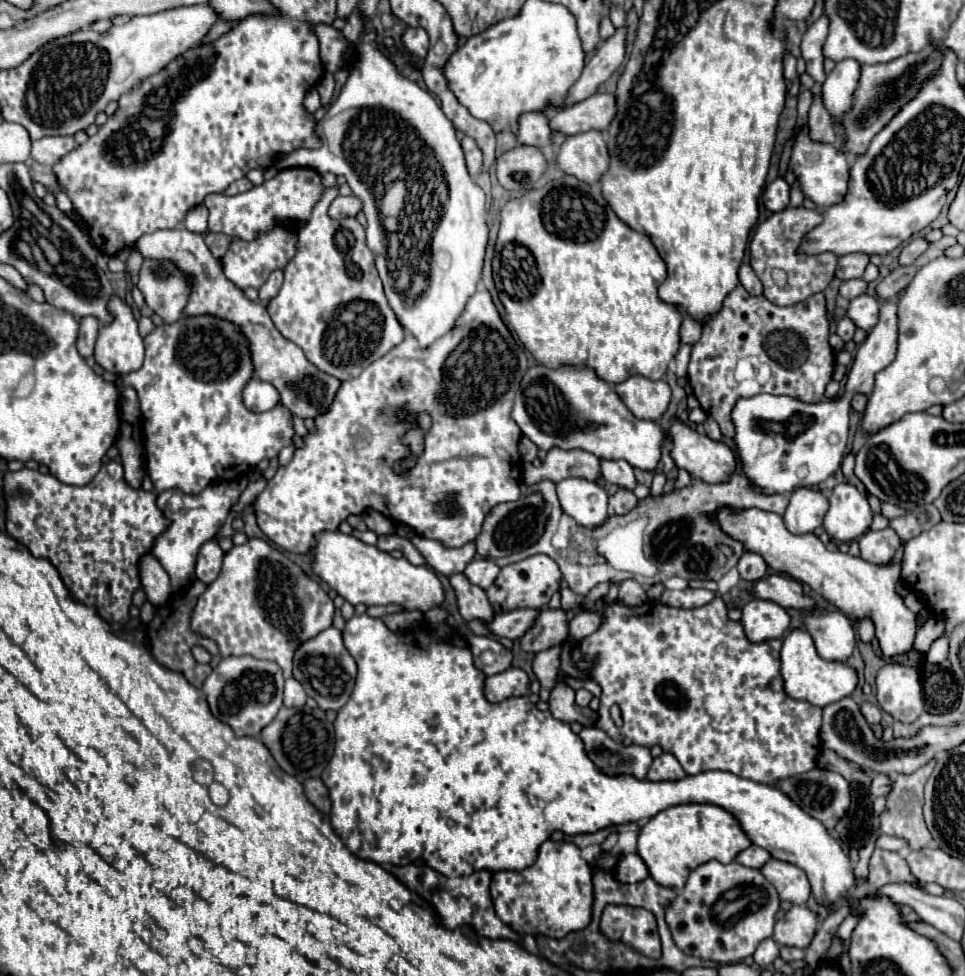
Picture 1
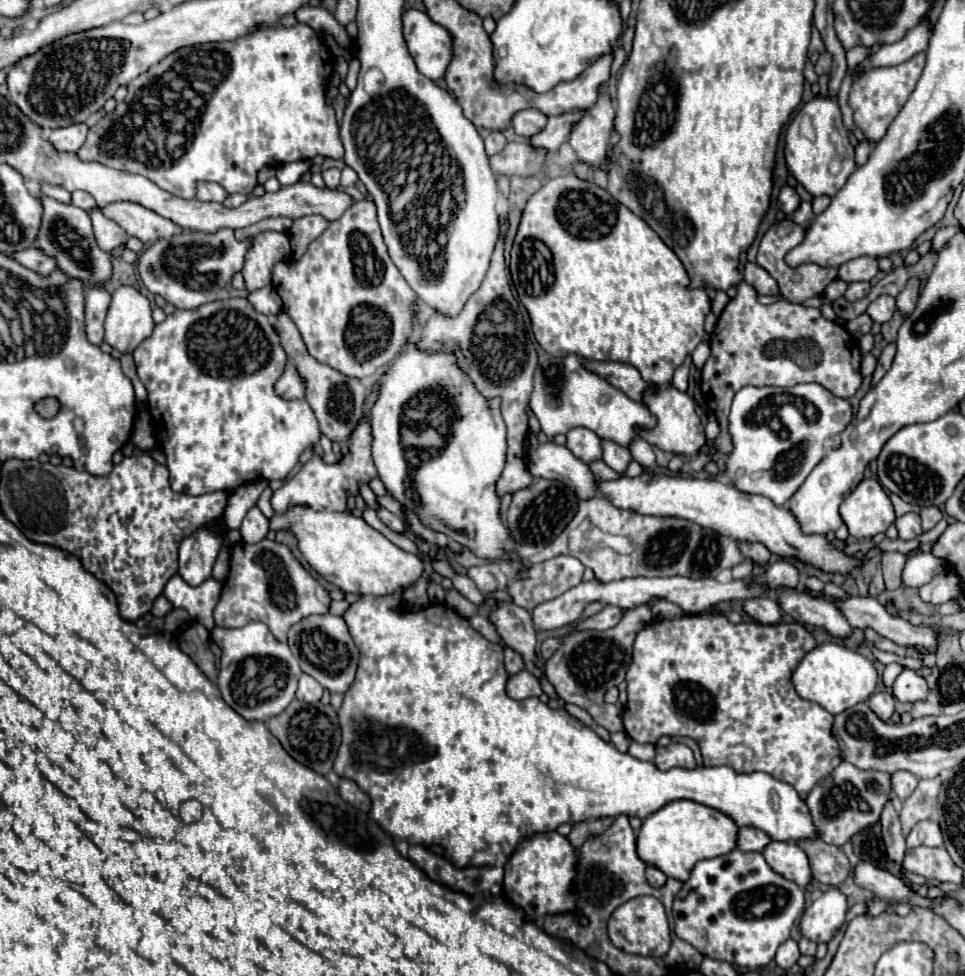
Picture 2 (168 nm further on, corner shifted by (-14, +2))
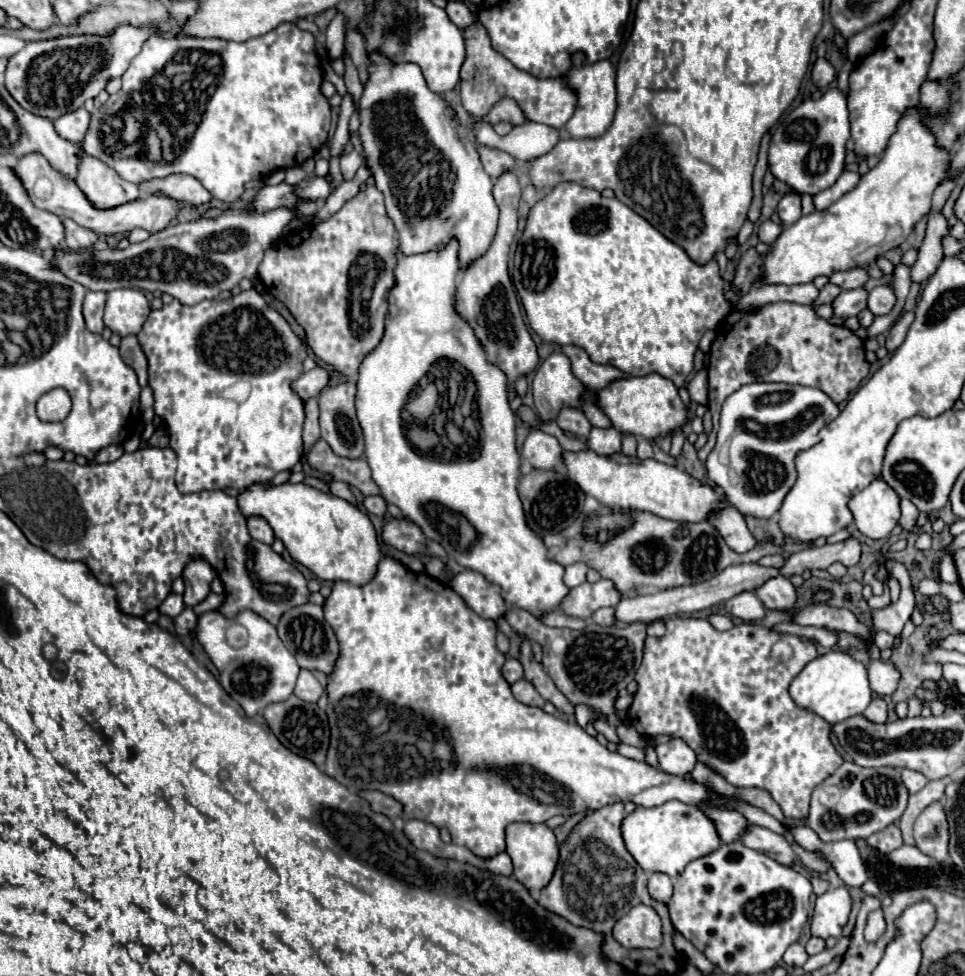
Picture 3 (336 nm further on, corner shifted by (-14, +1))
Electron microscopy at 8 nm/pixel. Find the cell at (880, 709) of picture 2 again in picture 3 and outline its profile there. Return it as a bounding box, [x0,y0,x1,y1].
[864,697,888,723]

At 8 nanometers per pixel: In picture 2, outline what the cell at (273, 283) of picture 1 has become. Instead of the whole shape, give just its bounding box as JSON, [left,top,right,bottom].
[290,214,328,260]

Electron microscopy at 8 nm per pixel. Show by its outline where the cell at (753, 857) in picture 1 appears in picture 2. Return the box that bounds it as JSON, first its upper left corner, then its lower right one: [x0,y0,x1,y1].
[738,828,770,852]

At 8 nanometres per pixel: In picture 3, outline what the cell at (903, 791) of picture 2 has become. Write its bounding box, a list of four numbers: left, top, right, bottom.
[902,769,928,793]

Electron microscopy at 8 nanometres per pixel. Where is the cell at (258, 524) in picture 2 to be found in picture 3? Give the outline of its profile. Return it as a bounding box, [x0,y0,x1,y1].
[248,517,274,545]

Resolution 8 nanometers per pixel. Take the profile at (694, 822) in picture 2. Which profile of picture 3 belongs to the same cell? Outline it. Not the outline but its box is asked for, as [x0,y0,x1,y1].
[622,801,720,877]

